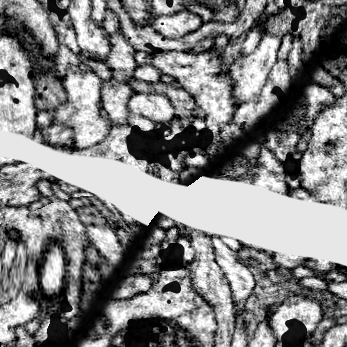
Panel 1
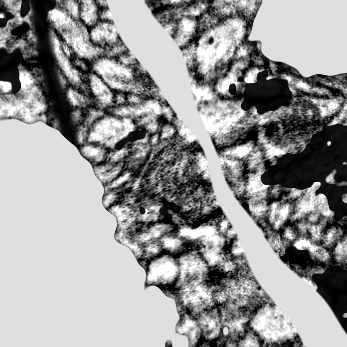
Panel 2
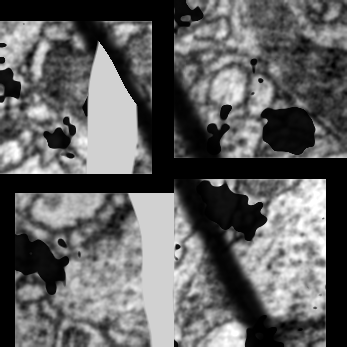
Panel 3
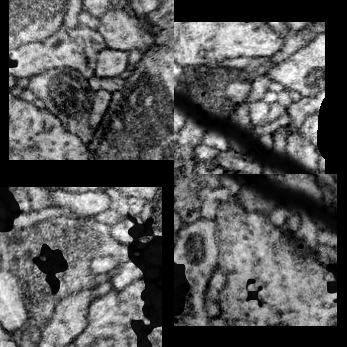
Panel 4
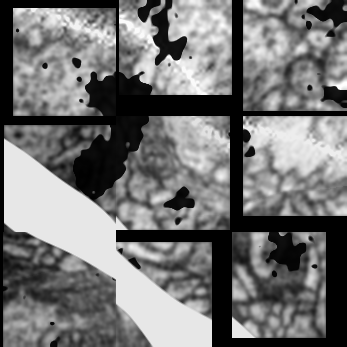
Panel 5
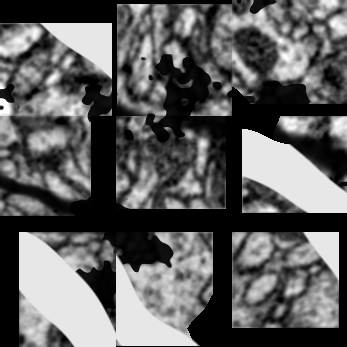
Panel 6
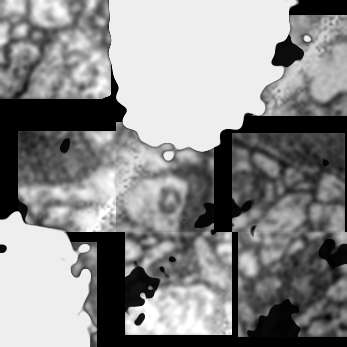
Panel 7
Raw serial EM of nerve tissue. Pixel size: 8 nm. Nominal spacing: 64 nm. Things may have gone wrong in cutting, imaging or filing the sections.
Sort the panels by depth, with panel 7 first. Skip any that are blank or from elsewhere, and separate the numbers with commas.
7, 5, 3, 4, 6, 2, 1

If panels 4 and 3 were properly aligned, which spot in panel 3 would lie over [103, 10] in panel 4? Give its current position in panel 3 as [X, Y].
[211, 96]

